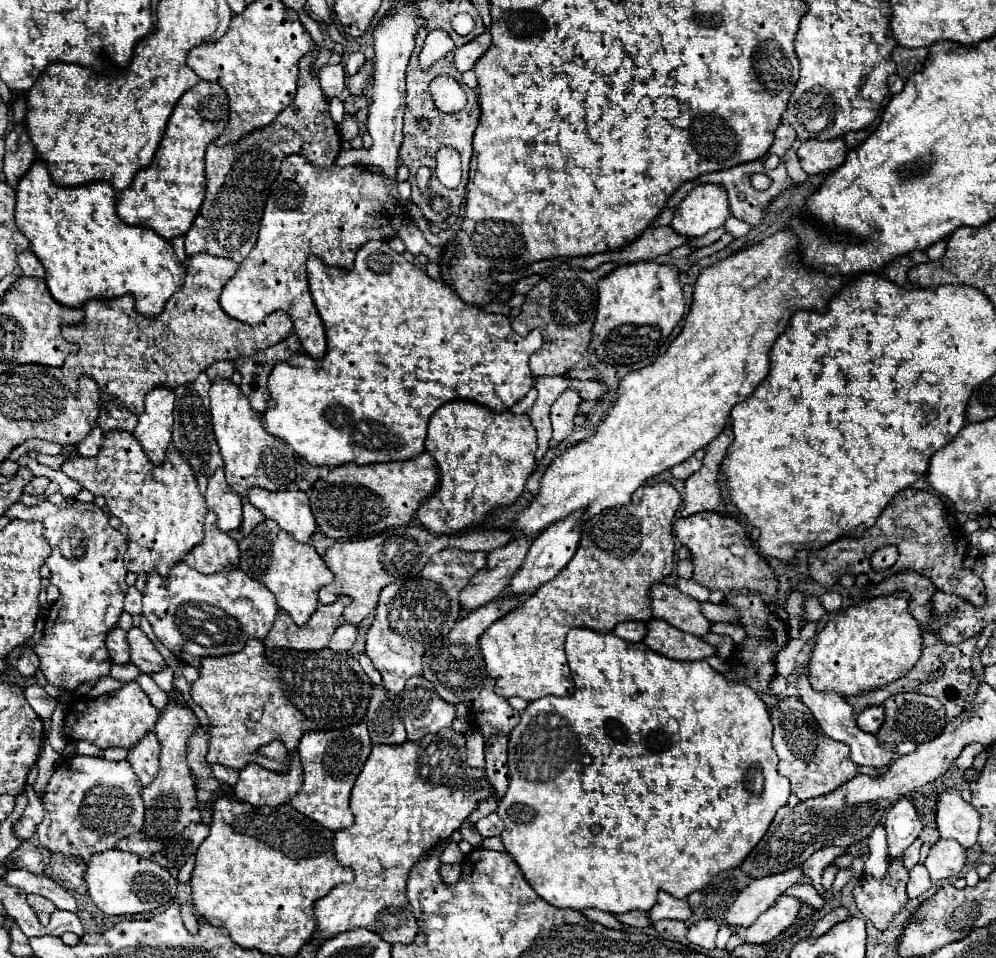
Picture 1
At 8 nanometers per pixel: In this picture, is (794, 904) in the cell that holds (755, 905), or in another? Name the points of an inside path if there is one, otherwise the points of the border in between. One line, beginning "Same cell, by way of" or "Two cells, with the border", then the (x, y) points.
Two cells, with the border (733, 931), (738, 929), (748, 930), (769, 907), (773, 906), (773, 903), (781, 895), (786, 894)

